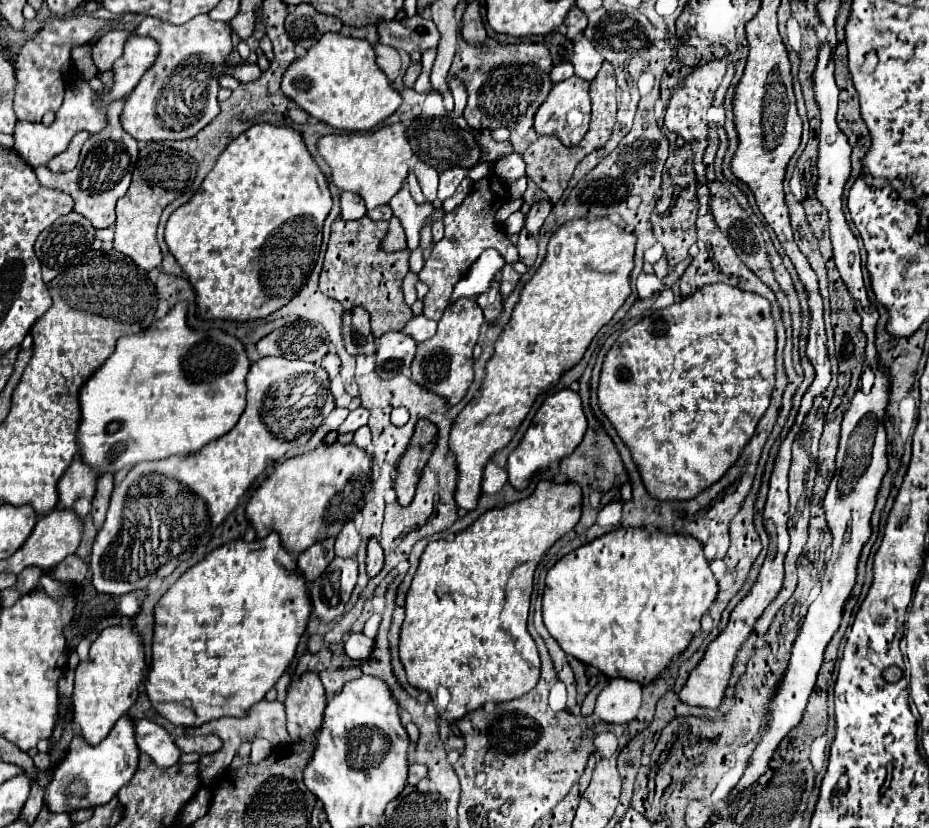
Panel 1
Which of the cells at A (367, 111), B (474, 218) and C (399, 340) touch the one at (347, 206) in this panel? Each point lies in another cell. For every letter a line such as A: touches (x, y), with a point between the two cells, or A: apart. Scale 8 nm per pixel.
A: apart
B: apart
C: apart

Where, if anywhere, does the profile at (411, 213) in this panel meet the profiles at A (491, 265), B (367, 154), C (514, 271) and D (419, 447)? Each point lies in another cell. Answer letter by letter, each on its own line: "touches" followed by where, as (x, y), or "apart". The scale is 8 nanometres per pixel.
A: apart
B: touches (396, 193)
C: apart
D: apart

